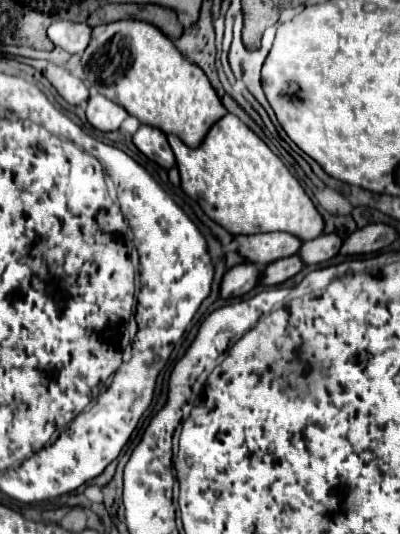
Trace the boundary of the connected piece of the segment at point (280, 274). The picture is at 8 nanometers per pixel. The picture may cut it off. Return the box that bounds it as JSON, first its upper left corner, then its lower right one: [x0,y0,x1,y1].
[259,256,303,286]

